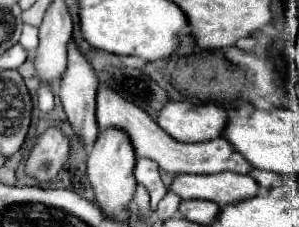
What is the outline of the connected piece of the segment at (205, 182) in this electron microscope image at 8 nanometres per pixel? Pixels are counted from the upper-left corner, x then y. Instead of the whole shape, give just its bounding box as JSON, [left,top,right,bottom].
[170,173,260,207]

